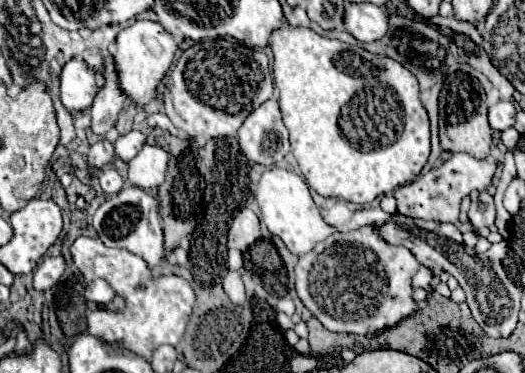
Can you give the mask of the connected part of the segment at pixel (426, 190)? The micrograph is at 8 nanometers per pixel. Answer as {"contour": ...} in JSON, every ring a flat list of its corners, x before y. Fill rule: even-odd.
{"contour":[[453,153,451,159,447,159,441,167,435,167,429,173,411,181,409,185,401,185,401,187,395,189,397,213,457,225,459,223,459,203,461,203,461,199,475,189,489,187,495,169,497,169,497,163,493,159,477,161,475,157,469,157,467,153]]}

